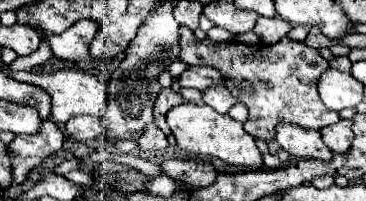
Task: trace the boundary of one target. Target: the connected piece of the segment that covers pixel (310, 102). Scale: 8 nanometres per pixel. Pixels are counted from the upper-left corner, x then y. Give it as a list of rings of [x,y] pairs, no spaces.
[[[180,27],[178,29],[178,45],[180,53],[178,59],[188,65],[208,65],[222,73],[224,87],[230,89],[236,103],[248,107],[248,121],[244,129],[264,143],[276,141],[276,125],[278,123],[292,123],[306,129],[320,131],[326,125],[336,123],[340,117],[336,111],[328,111],[318,97],[318,77],[328,67],[326,59],[318,55],[316,49],[306,47],[304,43],[296,43],[288,37],[278,41],[276,45],[244,45],[238,41],[210,41],[196,39],[196,35]]]

